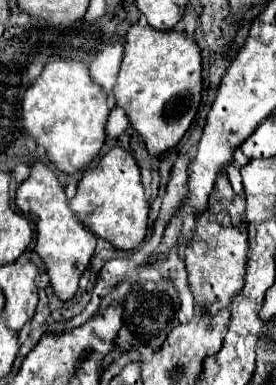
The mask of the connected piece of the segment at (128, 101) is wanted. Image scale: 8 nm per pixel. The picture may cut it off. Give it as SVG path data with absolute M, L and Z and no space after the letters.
M133 24L125 36L125 54L113 86L115 106L123 108L129 126L143 138L149 154L163 154L177 146L187 132L201 100L199 46L175 30L153 30Z

